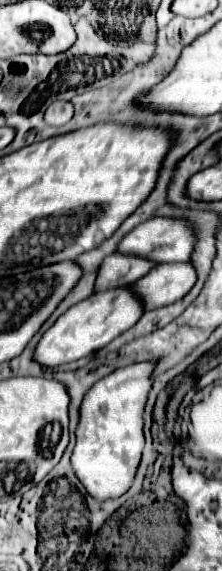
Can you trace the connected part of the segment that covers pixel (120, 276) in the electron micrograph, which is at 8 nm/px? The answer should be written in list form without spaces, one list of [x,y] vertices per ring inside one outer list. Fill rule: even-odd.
[[[114,253],[108,259],[102,261],[96,281],[96,291],[104,291],[116,285],[126,285],[142,279],[152,267],[158,263],[140,257],[140,255],[126,255],[126,253]]]

